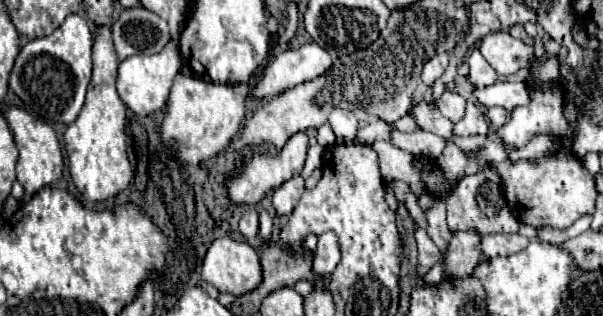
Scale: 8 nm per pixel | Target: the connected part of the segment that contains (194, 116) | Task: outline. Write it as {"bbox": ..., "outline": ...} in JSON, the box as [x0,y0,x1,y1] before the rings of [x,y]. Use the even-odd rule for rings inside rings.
{"bbox":[160,74,244,164],"outline":[[[178,74],[168,100],[160,138],[162,142],[176,140],[182,146],[182,160],[190,164],[200,164],[222,152],[238,134],[244,120],[244,97],[234,92],[233,84],[204,82],[194,76]]]}

